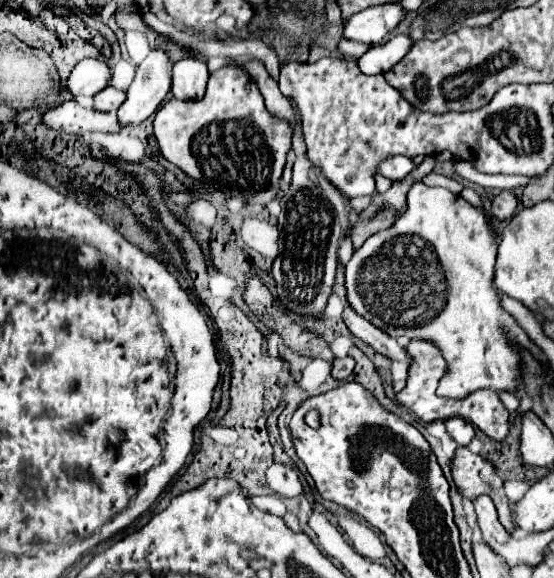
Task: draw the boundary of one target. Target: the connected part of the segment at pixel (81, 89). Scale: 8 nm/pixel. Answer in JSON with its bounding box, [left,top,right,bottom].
[66,59,110,99]

